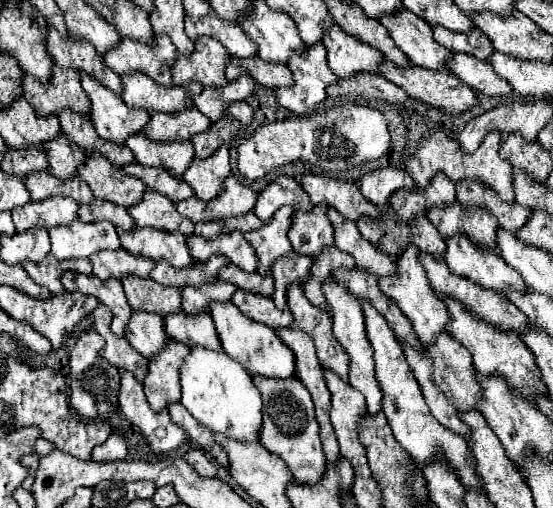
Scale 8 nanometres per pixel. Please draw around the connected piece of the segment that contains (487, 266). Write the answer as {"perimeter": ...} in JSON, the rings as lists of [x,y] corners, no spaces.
{"perimeter":[[[465,236],[447,238],[445,242],[445,262],[453,274],[469,278],[487,290],[495,290],[497,294],[505,294],[507,288],[527,292],[523,278],[511,266],[507,266],[507,262],[503,262],[497,252],[489,254],[479,250],[479,246],[469,242]]]}

